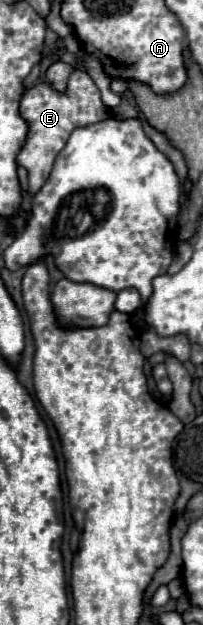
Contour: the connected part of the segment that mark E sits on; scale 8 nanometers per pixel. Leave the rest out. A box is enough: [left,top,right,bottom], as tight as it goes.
[17,70,111,196]

